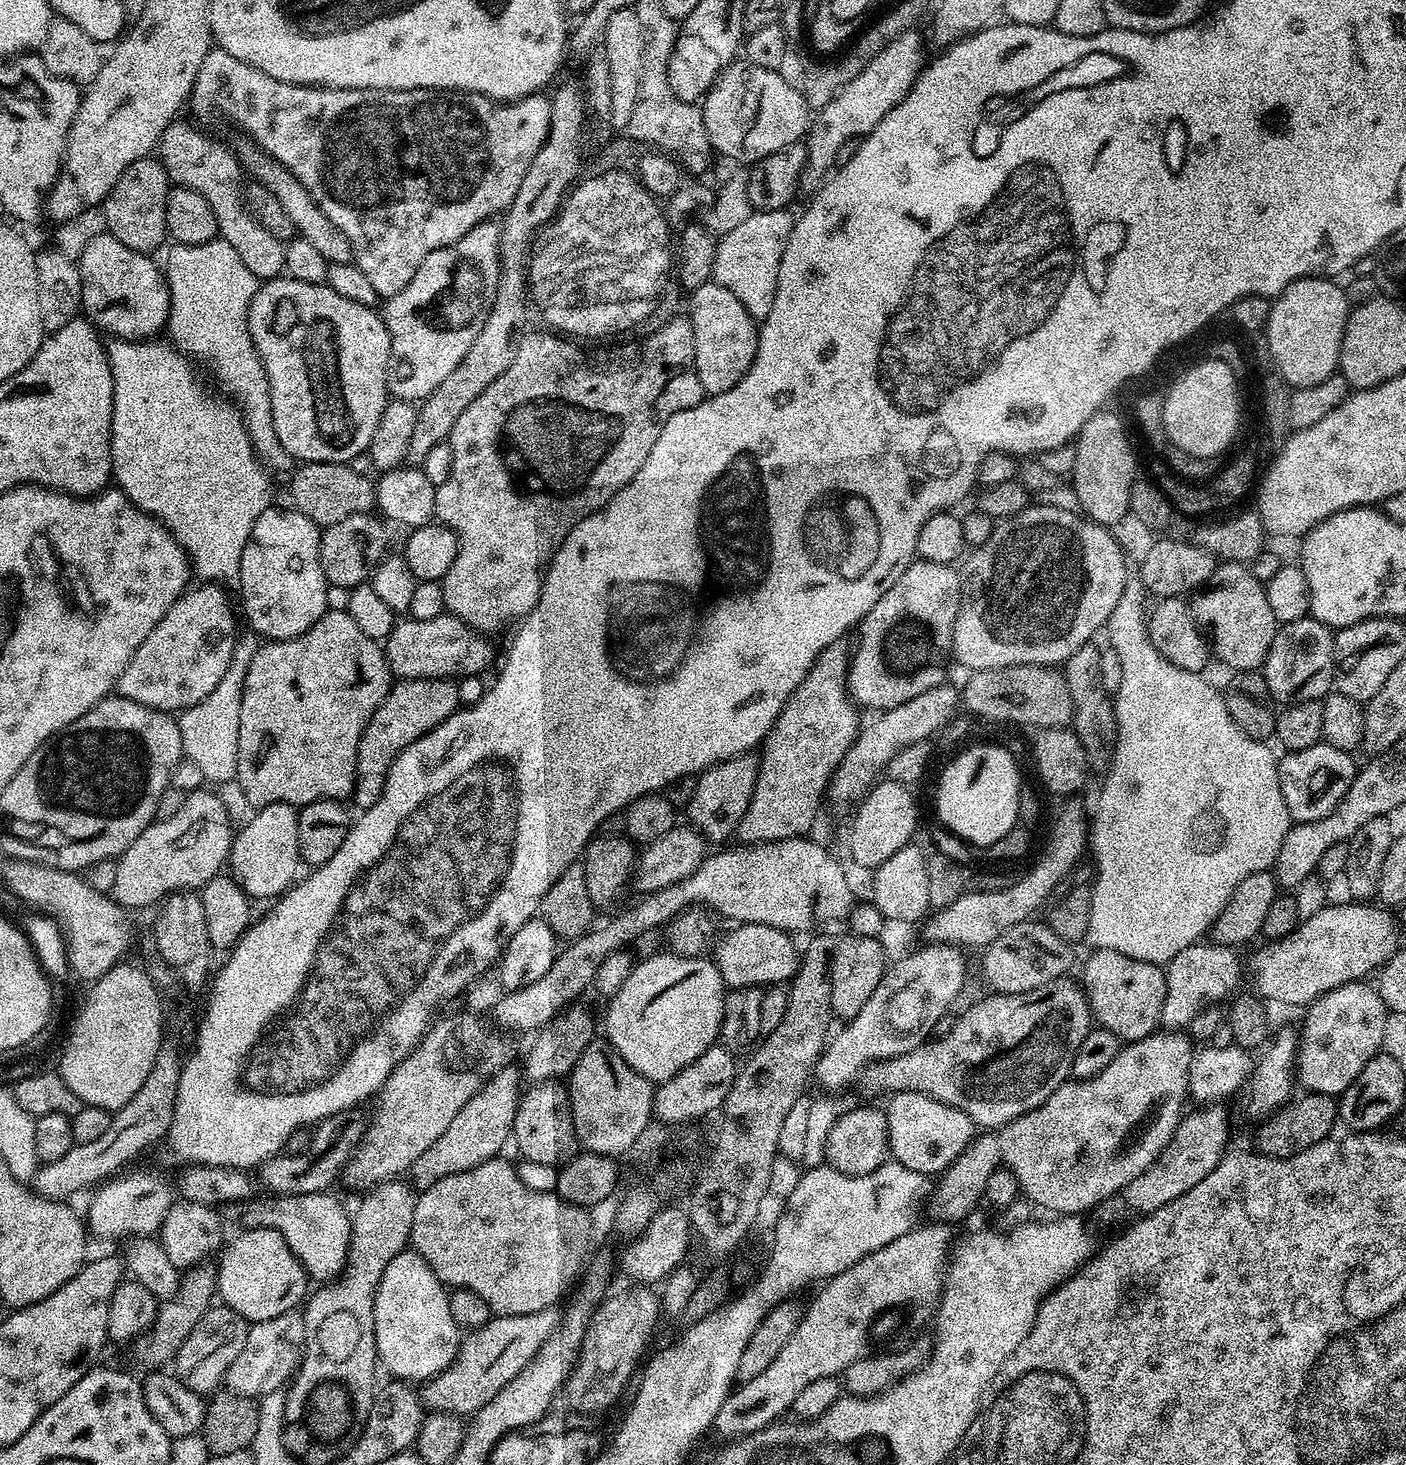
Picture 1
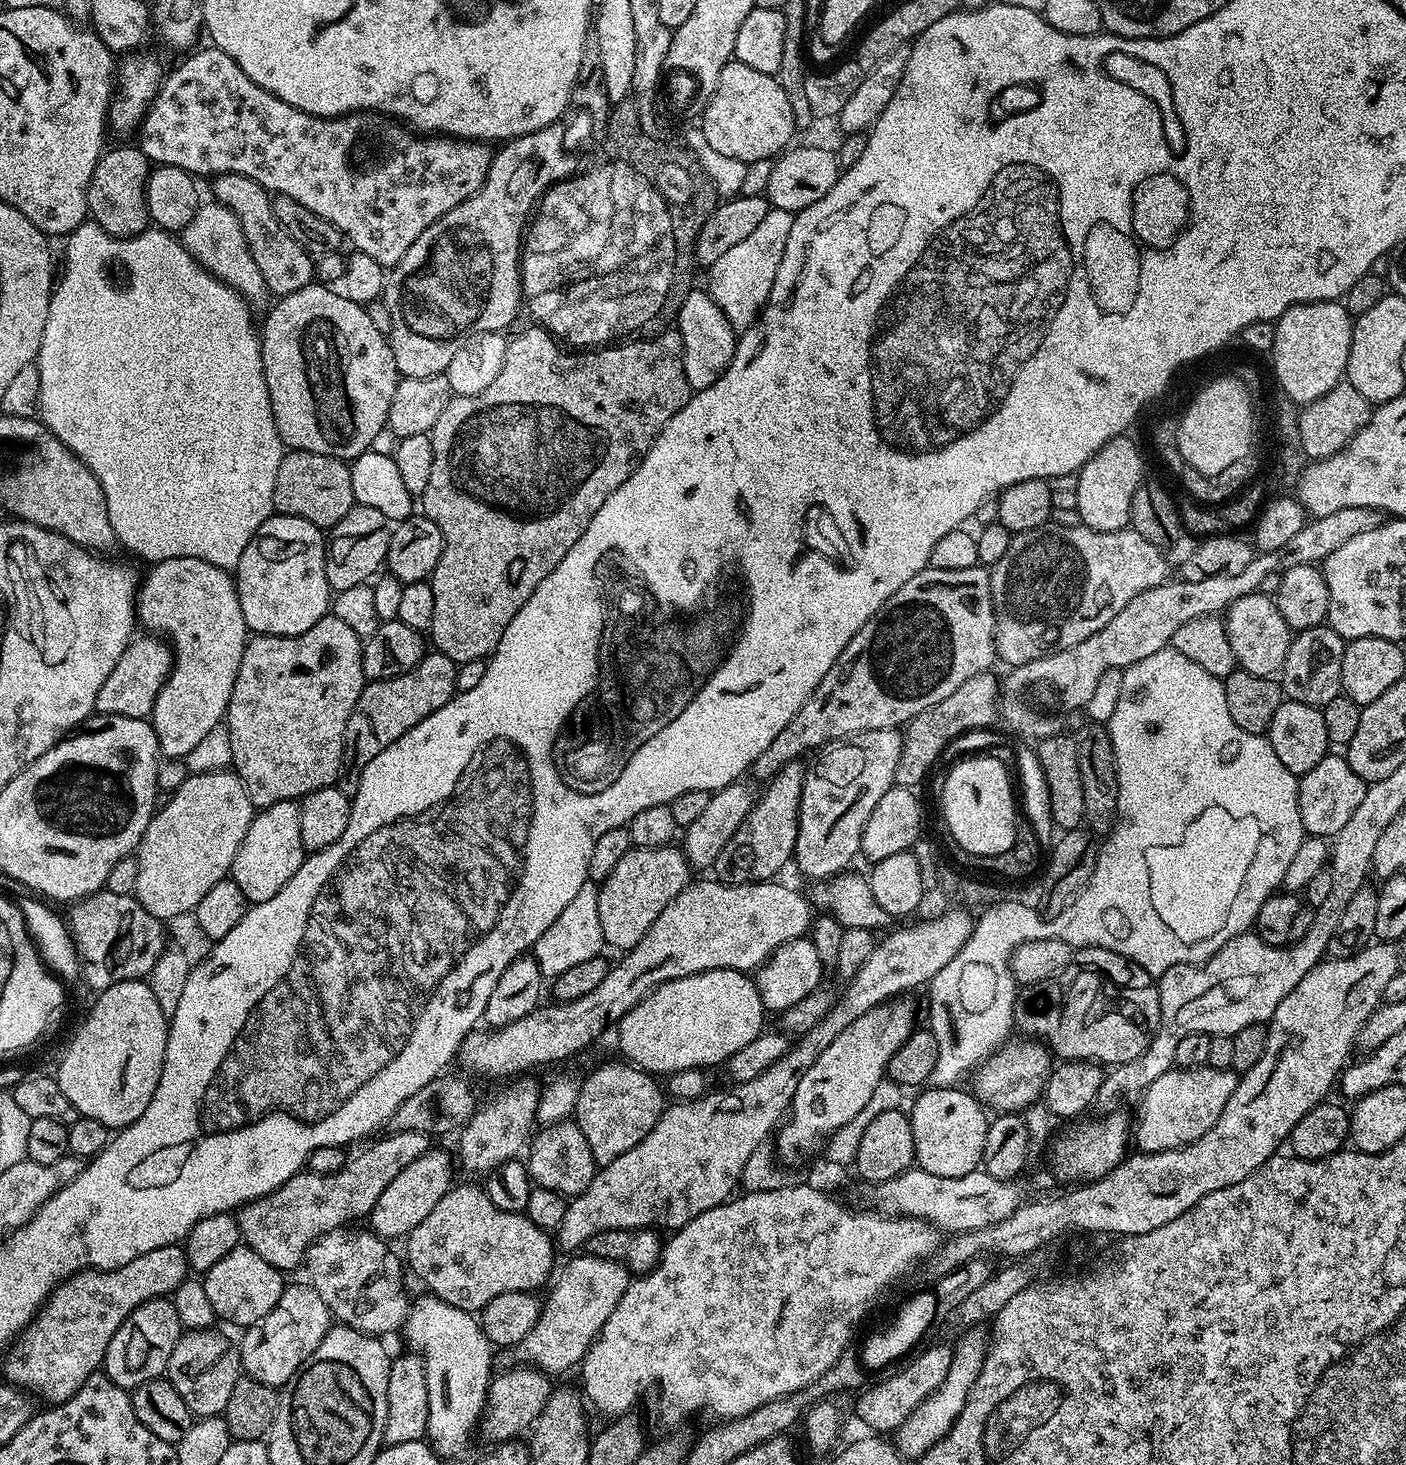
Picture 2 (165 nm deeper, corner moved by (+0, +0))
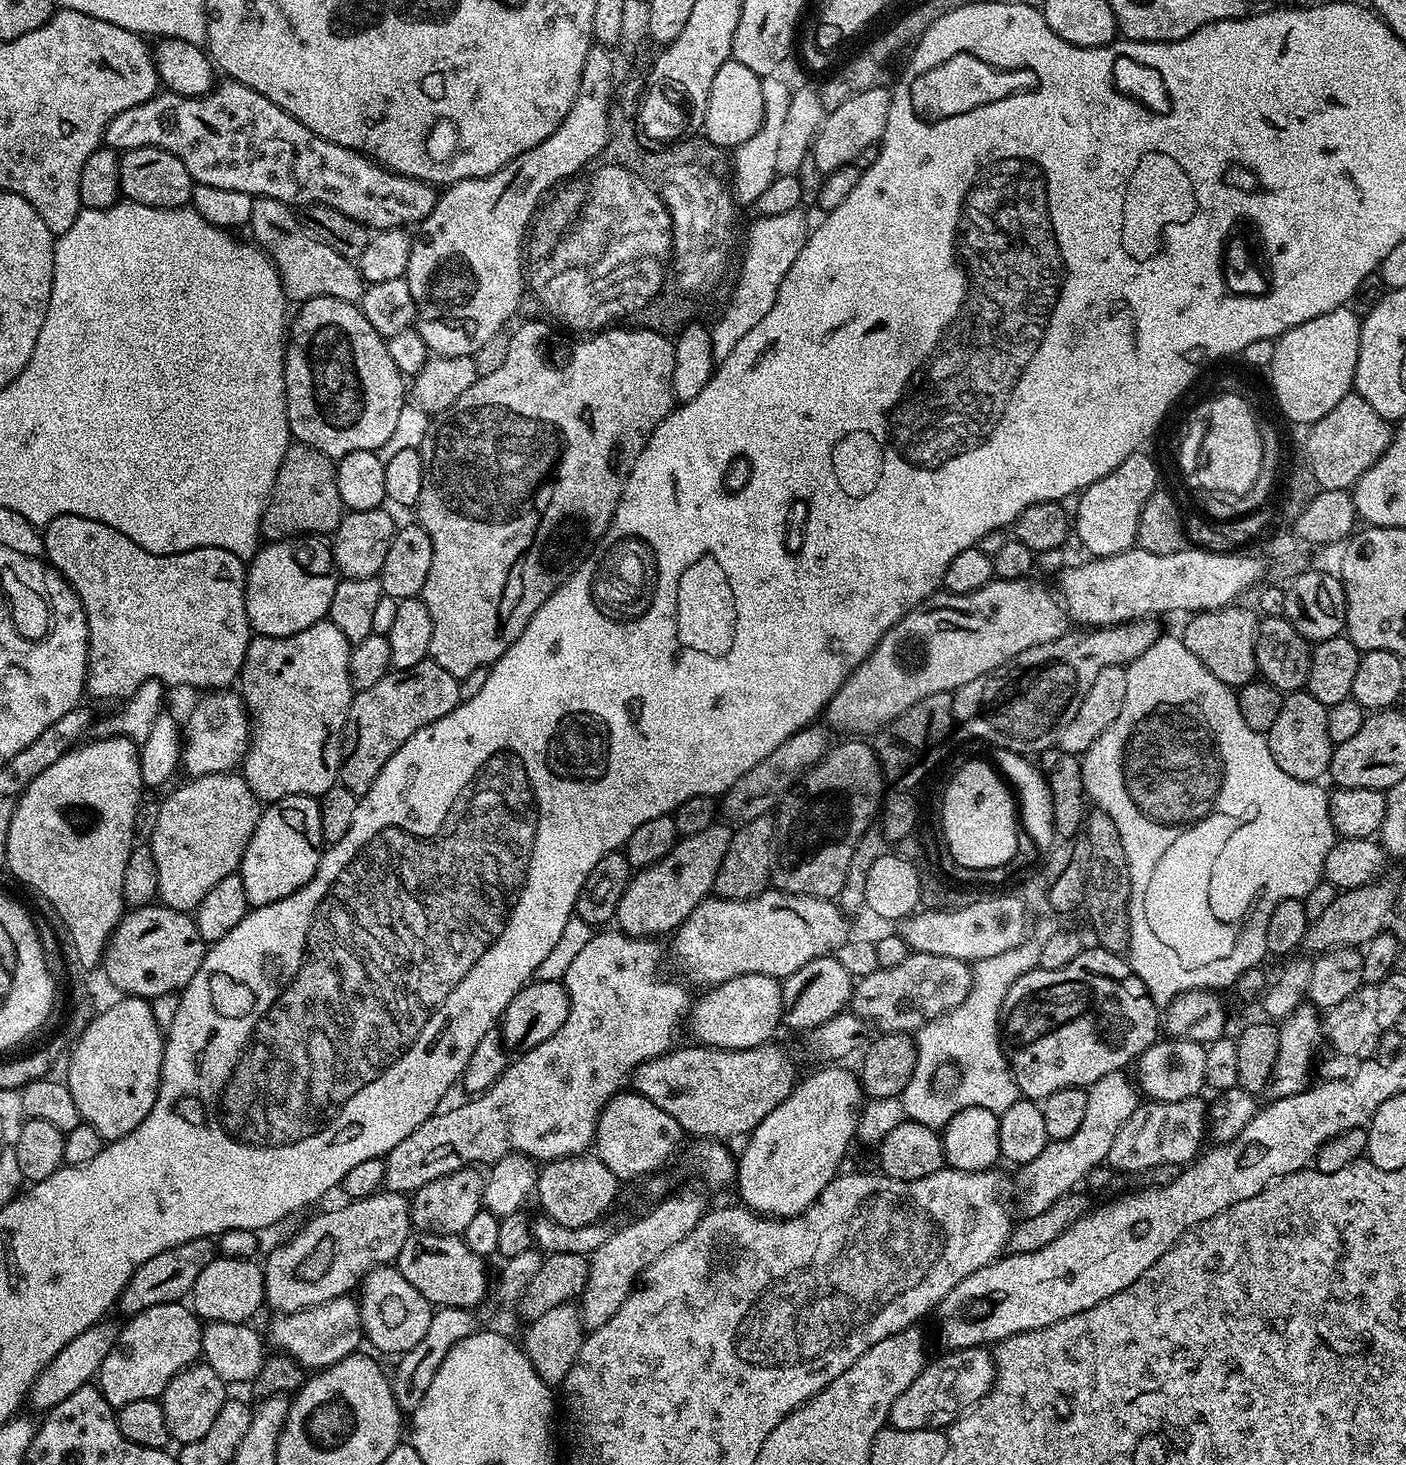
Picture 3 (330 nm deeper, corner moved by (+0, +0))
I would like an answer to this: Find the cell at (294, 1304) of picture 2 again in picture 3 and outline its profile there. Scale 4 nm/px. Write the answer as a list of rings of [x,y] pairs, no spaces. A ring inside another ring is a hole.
[[[351,1295],[339,1296],[325,1304],[303,1308],[297,1312],[285,1312],[275,1317],[272,1324],[272,1340],[279,1351],[292,1357],[306,1370],[329,1368],[334,1362],[351,1356],[365,1339],[360,1305]]]

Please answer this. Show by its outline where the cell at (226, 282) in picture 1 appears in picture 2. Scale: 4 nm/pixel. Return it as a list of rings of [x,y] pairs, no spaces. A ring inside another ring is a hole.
[[[201,203],[194,218],[190,218],[190,222],[183,230],[182,243],[184,249],[201,266],[213,272],[220,280],[225,280],[245,300],[256,305],[262,303],[266,298],[269,299],[268,287],[262,278],[262,273],[258,270],[258,265],[254,262],[254,254],[250,254],[246,234],[242,234],[242,226],[238,222],[238,218],[225,204]]]

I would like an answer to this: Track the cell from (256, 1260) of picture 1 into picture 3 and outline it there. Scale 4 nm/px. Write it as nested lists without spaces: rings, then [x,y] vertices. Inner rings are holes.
[[[220,1256],[198,1274],[190,1293],[190,1307],[201,1321],[245,1323],[261,1307],[265,1307],[264,1269],[255,1259],[235,1260],[229,1256]]]

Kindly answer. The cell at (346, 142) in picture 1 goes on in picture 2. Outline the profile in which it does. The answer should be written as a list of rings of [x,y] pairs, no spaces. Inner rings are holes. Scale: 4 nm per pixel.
[[[215,46],[207,47],[197,47],[191,53],[193,56],[189,60],[182,61],[173,72],[171,69],[165,75],[164,83],[160,86],[160,92],[156,96],[155,102],[148,107],[148,112],[144,116],[143,122],[140,123],[138,146],[147,154],[153,165],[169,164],[175,168],[180,168],[184,172],[192,173],[193,177],[196,178],[201,178],[200,176],[208,176],[207,178],[217,176],[254,178],[254,182],[258,182],[269,194],[294,198],[294,202],[302,202],[302,206],[306,206],[306,210],[318,214],[318,218],[326,218],[326,222],[338,226],[338,230],[344,233],[347,243],[349,245],[353,244],[351,247],[355,251],[370,254],[370,258],[374,258],[374,262],[385,266],[395,266],[404,257],[406,250],[410,250],[410,246],[414,246],[414,242],[418,238],[418,234],[422,234],[422,230],[426,230],[434,222],[438,222],[438,218],[442,218],[450,210],[454,210],[454,206],[466,202],[466,198],[473,196],[486,182],[494,155],[493,149],[488,149],[491,147],[487,143],[457,140],[443,134],[413,134],[403,123],[392,118],[385,118],[380,114],[349,114],[347,116],[330,116],[327,118],[311,116],[309,112],[298,110],[286,102],[282,102],[274,94],[262,90],[262,86],[254,83],[237,66],[234,58],[227,56],[222,49]]]

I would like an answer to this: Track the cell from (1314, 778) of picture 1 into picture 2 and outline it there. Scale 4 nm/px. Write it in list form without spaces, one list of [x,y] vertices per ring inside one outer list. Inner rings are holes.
[[[1329,754],[1314,766],[1306,775],[1299,777],[1298,810],[1302,814],[1302,826],[1309,836],[1334,838],[1346,822],[1354,815],[1354,810],[1362,803],[1366,781],[1358,778],[1354,770],[1350,770],[1347,759],[1343,755]]]

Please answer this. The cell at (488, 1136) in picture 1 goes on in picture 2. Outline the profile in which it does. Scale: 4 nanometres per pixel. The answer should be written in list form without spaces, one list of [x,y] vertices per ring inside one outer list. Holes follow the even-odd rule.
[[[435,1148],[410,1162],[410,1166],[406,1166],[406,1170],[402,1170],[402,1174],[398,1174],[398,1178],[394,1178],[394,1182],[390,1182],[386,1190],[382,1190],[382,1198],[378,1198],[370,1213],[370,1228],[377,1236],[388,1242],[394,1242],[399,1236],[400,1239],[407,1237],[414,1226],[418,1226],[418,1222],[422,1222],[422,1218],[426,1218],[426,1214],[430,1214],[430,1210],[434,1210],[434,1206],[438,1206],[438,1202],[442,1202],[444,1195],[454,1187],[453,1153],[451,1156],[450,1153]]]

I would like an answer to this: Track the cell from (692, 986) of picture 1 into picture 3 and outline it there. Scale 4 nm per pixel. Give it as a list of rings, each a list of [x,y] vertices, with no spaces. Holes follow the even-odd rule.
[[[746,974],[738,978],[730,978],[726,982],[709,987],[708,992],[700,1001],[693,1003],[690,1008],[688,1024],[692,1026],[692,1032],[697,1036],[701,1045],[710,1048],[756,1048],[759,1044],[769,1043],[772,1036],[782,1024],[784,1015],[784,993],[781,981],[775,976],[766,974]]]

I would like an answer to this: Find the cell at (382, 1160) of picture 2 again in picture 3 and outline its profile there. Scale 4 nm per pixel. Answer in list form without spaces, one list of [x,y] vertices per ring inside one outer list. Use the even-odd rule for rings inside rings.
[[[608,930],[592,935],[563,976],[564,989],[570,994],[570,1014],[566,1014],[562,1030],[513,1059],[498,1082],[469,1099],[472,1100],[469,1104],[431,1116],[410,1138],[402,1138],[402,1142],[383,1157],[387,1191],[411,1194],[426,1186],[426,1182],[434,1182],[434,1178],[473,1166],[491,1166],[512,1152],[547,1162],[578,1156],[593,1147],[598,1118],[609,1098],[618,1095],[629,1083],[633,1068],[672,1051],[677,1043],[676,1027],[685,1023],[690,1012],[687,990],[678,981],[660,976],[664,952],[659,939],[628,936],[619,930],[604,931]]]

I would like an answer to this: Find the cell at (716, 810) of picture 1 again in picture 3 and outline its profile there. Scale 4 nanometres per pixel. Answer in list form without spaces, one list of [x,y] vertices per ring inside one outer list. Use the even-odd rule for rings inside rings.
[[[993,578],[986,586],[970,594],[954,594],[943,590],[933,592],[917,608],[906,612],[881,638],[876,649],[850,673],[846,682],[842,682],[840,689],[832,695],[823,710],[823,723],[829,729],[848,732],[844,734],[875,734],[894,718],[910,710],[914,702],[922,702],[922,698],[930,698],[930,694],[939,692],[955,693],[957,688],[970,683],[974,678],[993,672],[998,666],[1013,660],[1022,654],[1022,650],[1030,650],[1034,646],[1042,646],[1068,635],[1070,617],[1063,603],[1055,595],[1052,597],[1042,585],[1031,584],[1030,581],[1028,578]]]

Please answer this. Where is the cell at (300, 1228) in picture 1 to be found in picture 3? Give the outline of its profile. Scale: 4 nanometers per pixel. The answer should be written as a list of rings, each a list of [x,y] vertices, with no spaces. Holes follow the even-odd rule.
[[[376,1265],[361,1281],[361,1290],[362,1294],[358,1296],[358,1303],[367,1343],[370,1342],[376,1349],[386,1354],[400,1356],[413,1349],[422,1340],[423,1335],[426,1334],[427,1327],[430,1326],[430,1318],[432,1317],[434,1306],[420,1291],[415,1290],[414,1286],[411,1286],[406,1278],[402,1277],[401,1272],[396,1269],[395,1265]]]

